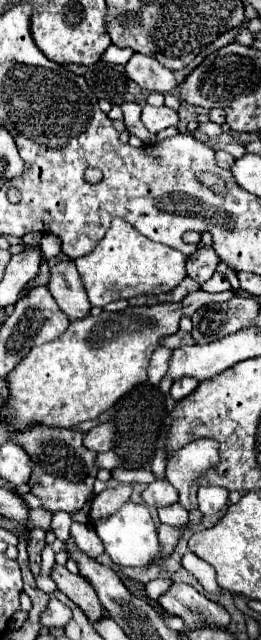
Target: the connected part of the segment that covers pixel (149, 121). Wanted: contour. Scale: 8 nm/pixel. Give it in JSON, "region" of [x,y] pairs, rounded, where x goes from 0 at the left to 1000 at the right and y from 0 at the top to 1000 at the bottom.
{"region":[[[575,166],[544,169],[544,191],[575,206],[613,206],[644,197],[682,197],[682,175],[644,166]]]}

